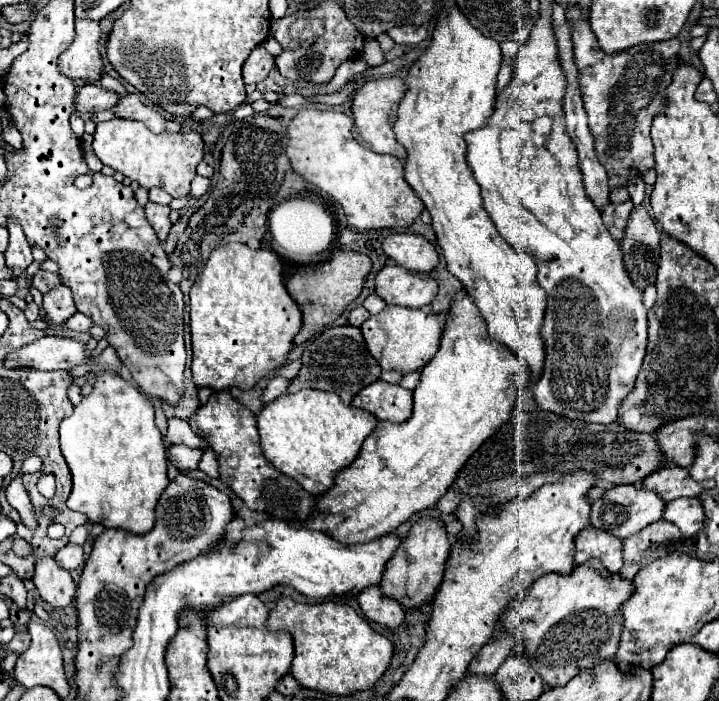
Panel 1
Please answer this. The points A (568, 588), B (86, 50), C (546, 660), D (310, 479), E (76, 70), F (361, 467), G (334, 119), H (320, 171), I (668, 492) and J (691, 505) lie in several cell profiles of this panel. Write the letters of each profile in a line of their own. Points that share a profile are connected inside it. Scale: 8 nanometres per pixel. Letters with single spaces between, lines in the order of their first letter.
A C
B E
D
F
G H
I
J

